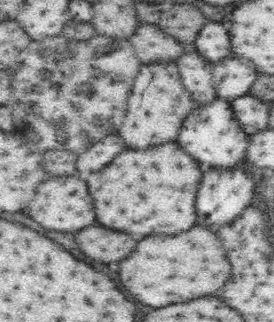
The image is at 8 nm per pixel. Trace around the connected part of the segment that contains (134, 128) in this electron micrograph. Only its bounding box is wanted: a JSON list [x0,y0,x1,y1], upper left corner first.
[120,65,194,149]

